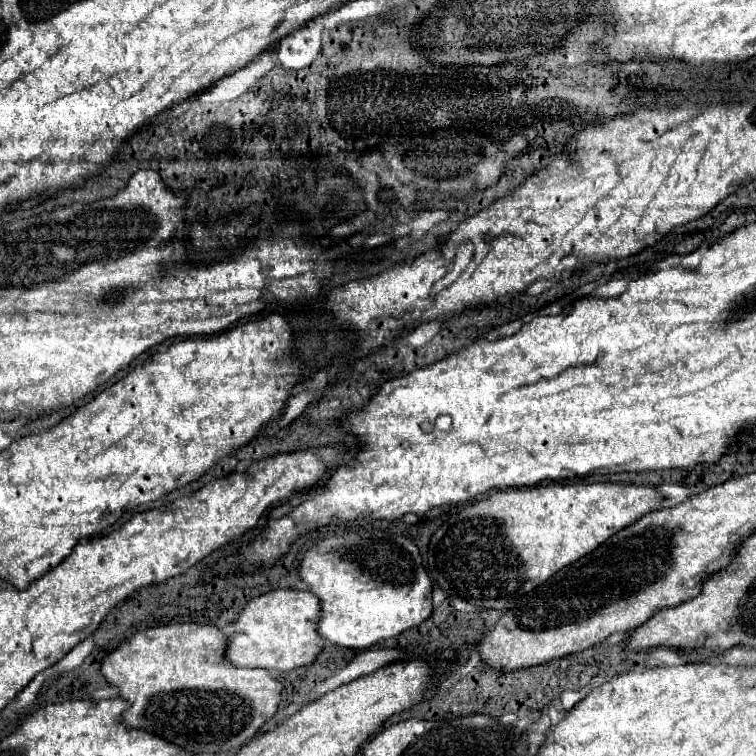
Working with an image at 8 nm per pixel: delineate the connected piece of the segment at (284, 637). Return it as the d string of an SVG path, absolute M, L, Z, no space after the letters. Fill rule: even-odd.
M274 589L250 599L232 623L234 631L224 647L226 661L234 667L260 667L274 673L310 665L324 645L316 631L318 611L318 597L310 595L310 591Z

